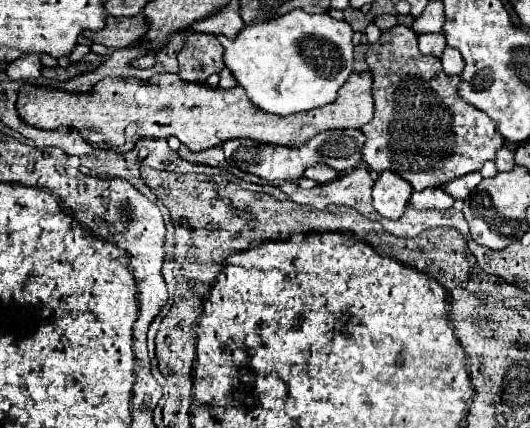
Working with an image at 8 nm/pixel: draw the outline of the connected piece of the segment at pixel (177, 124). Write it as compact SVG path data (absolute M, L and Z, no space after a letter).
M160 73L148 81L142 79L112 79L106 77L96 85L96 91L70 93L46 85L22 85L18 93L20 117L38 129L70 127L88 135L90 131L102 137L94 147L108 147L128 151L134 147L138 137L168 139L178 137L190 151L204 151L216 147L228 139L256 139L264 143L288 143L298 147L308 137L328 129L360 129L372 119L372 73L352 73L344 87L338 91L338 99L330 105L300 111L296 115L272 115L254 107L246 91L238 85L232 89L210 87L206 83L186 83L178 75Z

